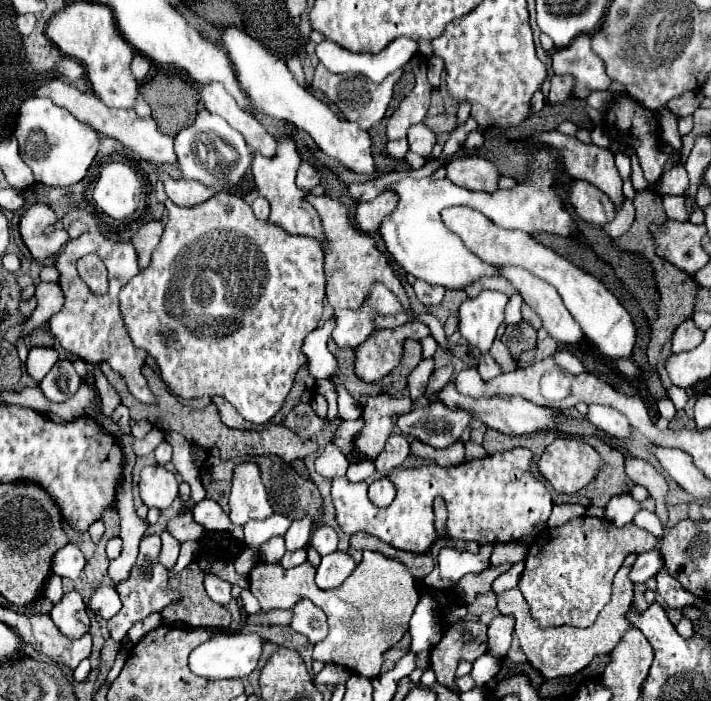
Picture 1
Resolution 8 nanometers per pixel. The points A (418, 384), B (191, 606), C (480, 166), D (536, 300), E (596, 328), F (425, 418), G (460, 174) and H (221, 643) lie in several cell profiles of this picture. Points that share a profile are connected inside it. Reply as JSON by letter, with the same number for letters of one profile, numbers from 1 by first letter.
{"A":1,"B":2,"C":3,"D":4,"E":5,"F":6,"G":3,"H":7}

